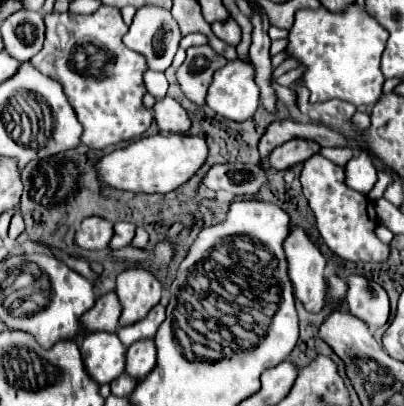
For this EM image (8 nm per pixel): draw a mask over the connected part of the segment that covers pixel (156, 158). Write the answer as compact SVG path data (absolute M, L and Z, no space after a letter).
M153 135L103 155L95 169L103 185L131 193L169 193L183 185L205 161L207 143L193 135Z

